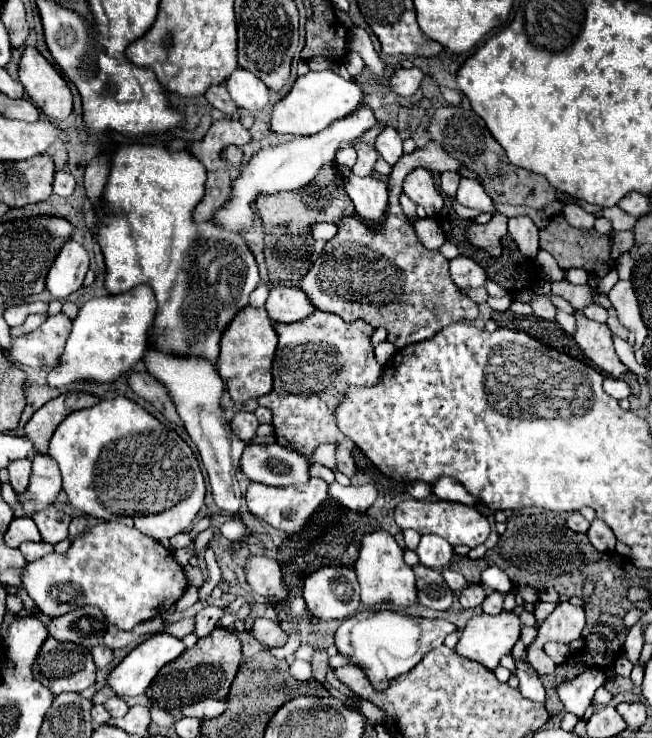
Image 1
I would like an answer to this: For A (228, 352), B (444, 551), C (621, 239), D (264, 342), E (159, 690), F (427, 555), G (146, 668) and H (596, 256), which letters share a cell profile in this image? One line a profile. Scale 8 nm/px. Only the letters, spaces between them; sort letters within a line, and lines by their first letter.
A D
B F
C
E
G
H

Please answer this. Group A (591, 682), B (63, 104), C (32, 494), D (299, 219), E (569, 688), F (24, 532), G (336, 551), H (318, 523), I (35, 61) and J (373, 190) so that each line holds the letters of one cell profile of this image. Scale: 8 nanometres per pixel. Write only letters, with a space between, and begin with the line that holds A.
A E
B I
C
D
F
G H
J

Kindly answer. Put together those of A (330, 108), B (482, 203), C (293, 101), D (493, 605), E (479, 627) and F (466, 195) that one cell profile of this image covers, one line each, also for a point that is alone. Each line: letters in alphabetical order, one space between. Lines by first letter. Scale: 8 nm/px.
A C
B F
D
E

